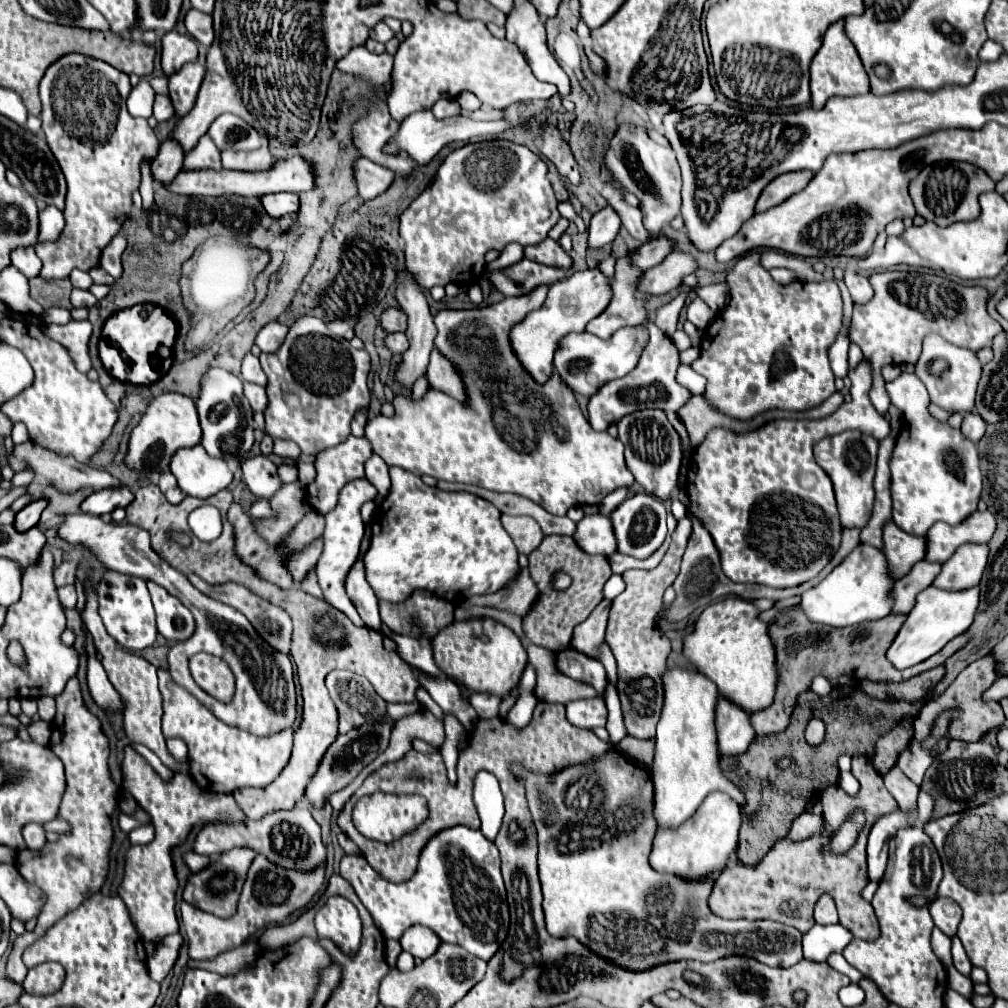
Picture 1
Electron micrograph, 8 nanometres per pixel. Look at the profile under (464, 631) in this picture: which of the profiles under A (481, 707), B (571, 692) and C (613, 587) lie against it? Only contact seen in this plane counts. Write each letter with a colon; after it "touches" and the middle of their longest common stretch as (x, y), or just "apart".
A: touches (488, 691)
B: touches (526, 653)
C: apart

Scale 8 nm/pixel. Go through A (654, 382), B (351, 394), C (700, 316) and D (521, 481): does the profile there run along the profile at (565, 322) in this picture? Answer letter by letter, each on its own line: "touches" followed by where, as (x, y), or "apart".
A: apart
B: apart
C: apart
D: touches (514, 350)

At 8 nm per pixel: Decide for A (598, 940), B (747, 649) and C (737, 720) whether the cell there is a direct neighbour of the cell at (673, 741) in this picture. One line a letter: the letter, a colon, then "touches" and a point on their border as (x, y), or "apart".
A: touches (653, 798)
B: touches (706, 676)
C: touches (716, 728)

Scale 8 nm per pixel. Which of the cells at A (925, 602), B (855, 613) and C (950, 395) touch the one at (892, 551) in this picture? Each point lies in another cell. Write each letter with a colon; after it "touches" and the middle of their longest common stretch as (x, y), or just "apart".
A: apart
B: touches (887, 565)
C: apart

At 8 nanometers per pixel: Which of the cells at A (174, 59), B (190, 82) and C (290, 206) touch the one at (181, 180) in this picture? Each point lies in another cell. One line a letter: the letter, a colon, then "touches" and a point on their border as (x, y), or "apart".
A: apart
B: apart
C: touches (279, 192)

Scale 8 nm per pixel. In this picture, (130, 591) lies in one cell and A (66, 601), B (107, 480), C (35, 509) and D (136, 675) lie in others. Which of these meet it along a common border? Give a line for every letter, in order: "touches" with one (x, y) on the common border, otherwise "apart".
A: apart
B: apart
C: apart
D: touches (105, 627)

